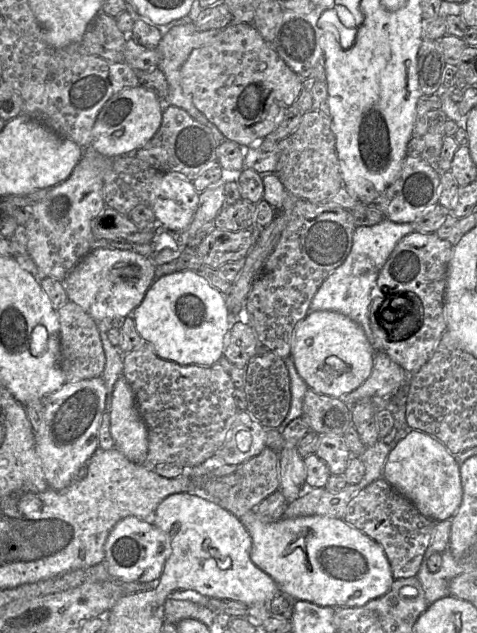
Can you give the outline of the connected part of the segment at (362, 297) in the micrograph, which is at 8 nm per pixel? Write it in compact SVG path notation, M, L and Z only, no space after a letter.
M438 203L426 210L411 224L394 223L384 219L373 226L356 227L348 256L321 284L311 301L309 312L323 310L336 311L349 317L361 327L367 339L373 345L374 339L370 326L370 304L373 300L373 291L377 285L380 270L383 268L397 243L404 236L414 231L435 233L443 224L448 213L450 211Z

